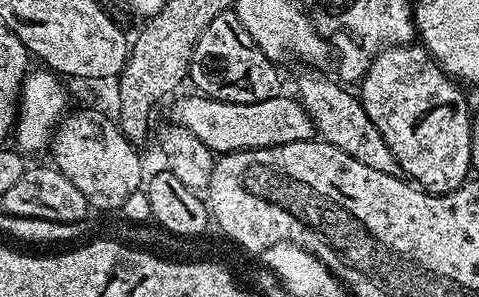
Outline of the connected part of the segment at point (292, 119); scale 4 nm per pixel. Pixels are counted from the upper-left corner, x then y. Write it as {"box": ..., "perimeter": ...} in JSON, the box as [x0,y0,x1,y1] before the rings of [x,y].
{"box":[172,94,315,154],"perimeter":[[[192,94],[186,100],[181,100],[173,108],[172,119],[178,124],[182,124],[203,146],[207,146],[214,154],[224,154],[227,152],[242,152],[252,148],[270,148],[271,146],[283,146],[287,142],[303,142],[314,139],[315,129],[311,114],[301,105],[301,101],[292,95],[282,94],[275,98],[267,98],[267,102],[219,102],[212,100],[210,96]]]}

